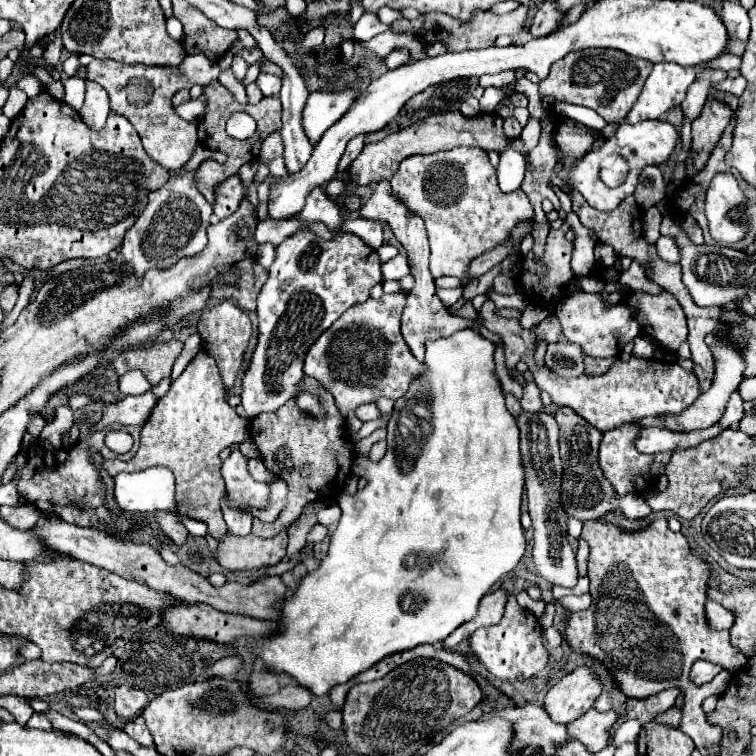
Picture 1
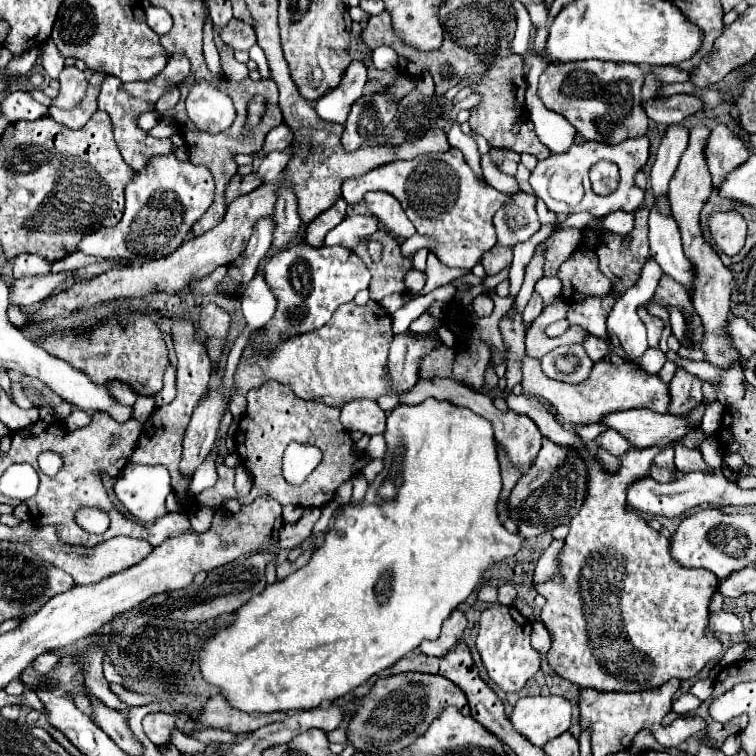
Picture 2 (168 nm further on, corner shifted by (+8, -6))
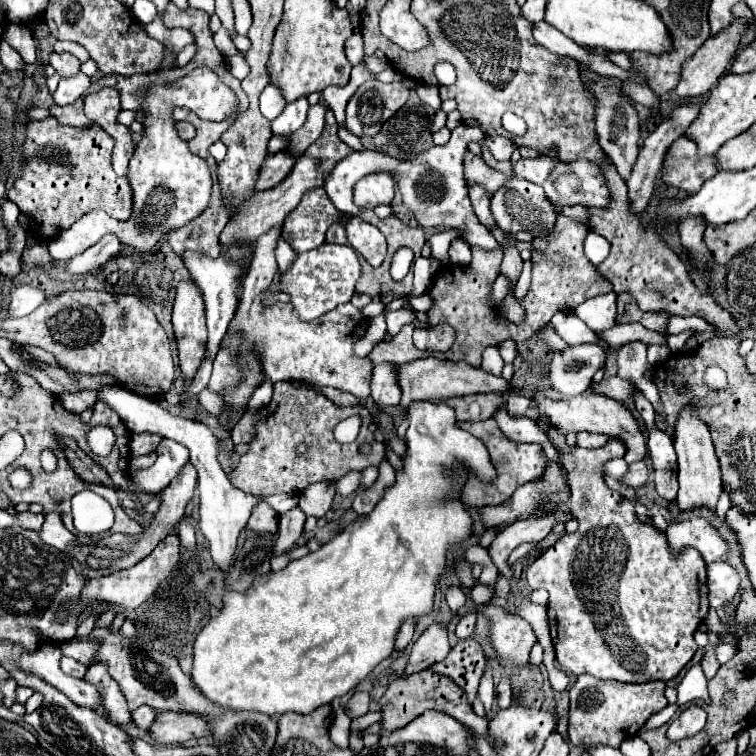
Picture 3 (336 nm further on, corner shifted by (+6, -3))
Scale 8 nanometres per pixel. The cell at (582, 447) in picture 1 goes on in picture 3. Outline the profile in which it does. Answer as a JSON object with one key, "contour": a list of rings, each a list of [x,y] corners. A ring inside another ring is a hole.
{"contour":[[[548,461],[546,467],[544,467],[544,473],[538,479],[534,479],[534,481],[524,483],[522,487],[518,487],[514,491],[514,495],[506,503],[502,503],[502,505],[498,505],[498,507],[482,507],[480,509],[480,515],[482,515],[482,521],[486,523],[486,527],[510,525],[510,523],[518,521],[518,519],[546,517],[554,509],[568,511],[568,499],[570,499],[570,487],[566,483],[566,471],[562,469],[560,463]]]}

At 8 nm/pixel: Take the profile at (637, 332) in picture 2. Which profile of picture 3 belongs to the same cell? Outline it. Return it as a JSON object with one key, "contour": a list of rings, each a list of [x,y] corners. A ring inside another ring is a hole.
{"contour":[[[630,341],[628,345],[622,345],[618,349],[618,375],[638,387],[644,397],[654,405],[654,409],[658,409],[662,401],[652,379],[654,367],[646,361],[646,349],[648,345],[642,341]]]}

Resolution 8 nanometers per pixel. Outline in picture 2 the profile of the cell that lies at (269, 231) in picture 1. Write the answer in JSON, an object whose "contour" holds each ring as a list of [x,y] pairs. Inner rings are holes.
{"contour":[[[348,216],[326,236],[326,246],[344,246],[352,250],[356,244],[368,240],[376,230],[376,216]]]}

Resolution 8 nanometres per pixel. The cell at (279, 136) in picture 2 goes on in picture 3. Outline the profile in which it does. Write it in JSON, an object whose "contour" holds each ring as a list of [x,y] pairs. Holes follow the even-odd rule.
{"contour":[[[306,97],[296,99],[294,103],[290,103],[290,105],[272,121],[272,133],[274,133],[274,135],[292,135],[294,131],[298,131],[298,129],[304,125],[306,113],[308,113],[308,101],[306,101]]]}

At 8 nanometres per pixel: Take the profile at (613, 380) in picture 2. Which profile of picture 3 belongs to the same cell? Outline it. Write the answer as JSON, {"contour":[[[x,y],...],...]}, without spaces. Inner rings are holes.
{"contour":[[[618,375],[614,377],[608,377],[608,379],[602,379],[596,387],[592,387],[594,393],[600,393],[600,395],[608,395],[616,401],[634,401],[634,395],[636,395],[636,389],[634,385],[630,385],[628,381],[620,379]]]}

